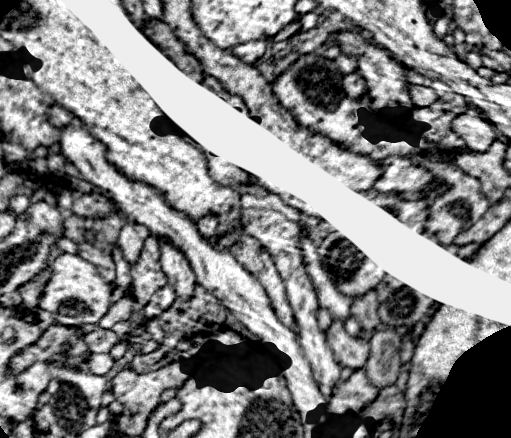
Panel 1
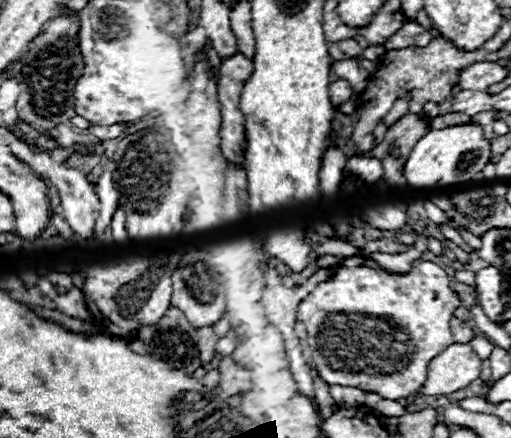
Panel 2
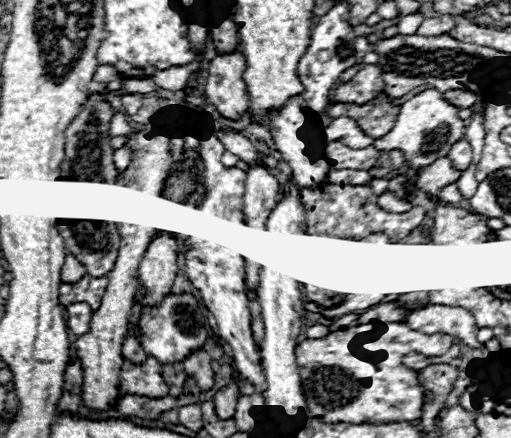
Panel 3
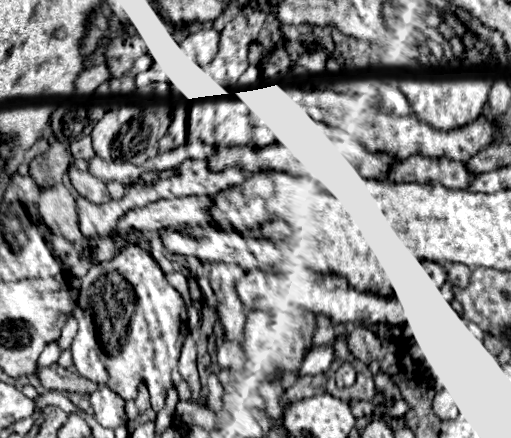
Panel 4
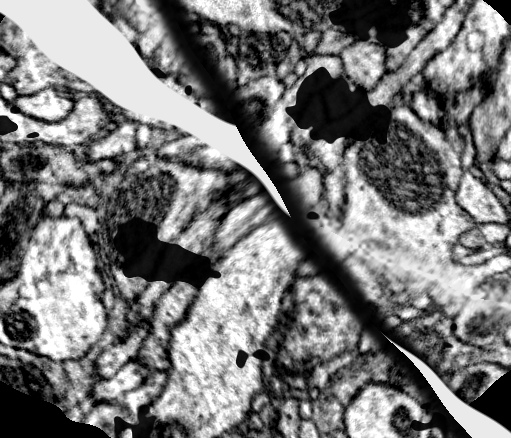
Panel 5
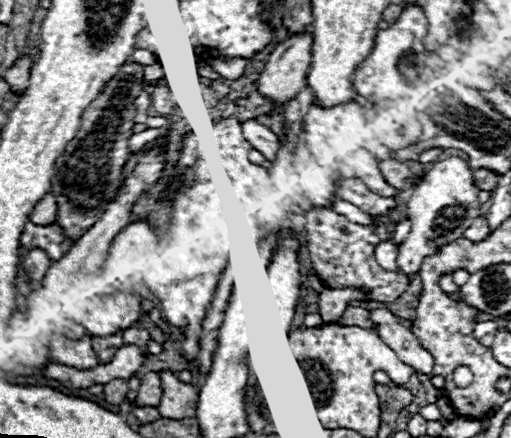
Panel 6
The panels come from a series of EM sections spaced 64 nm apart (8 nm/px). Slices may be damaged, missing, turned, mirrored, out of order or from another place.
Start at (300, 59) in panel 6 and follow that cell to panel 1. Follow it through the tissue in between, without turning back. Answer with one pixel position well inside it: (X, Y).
(222, 167)

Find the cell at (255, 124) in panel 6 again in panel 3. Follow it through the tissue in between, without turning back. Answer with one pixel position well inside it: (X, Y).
(234, 143)

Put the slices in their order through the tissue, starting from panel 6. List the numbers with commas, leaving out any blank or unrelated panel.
6, 3, 1, 4, 2, 5

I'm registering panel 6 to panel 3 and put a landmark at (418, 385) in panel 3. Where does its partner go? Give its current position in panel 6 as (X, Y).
(382, 404)

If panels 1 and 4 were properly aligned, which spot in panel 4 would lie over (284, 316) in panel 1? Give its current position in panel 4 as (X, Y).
(144, 217)

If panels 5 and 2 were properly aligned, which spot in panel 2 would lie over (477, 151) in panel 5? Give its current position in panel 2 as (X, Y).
(416, 409)

